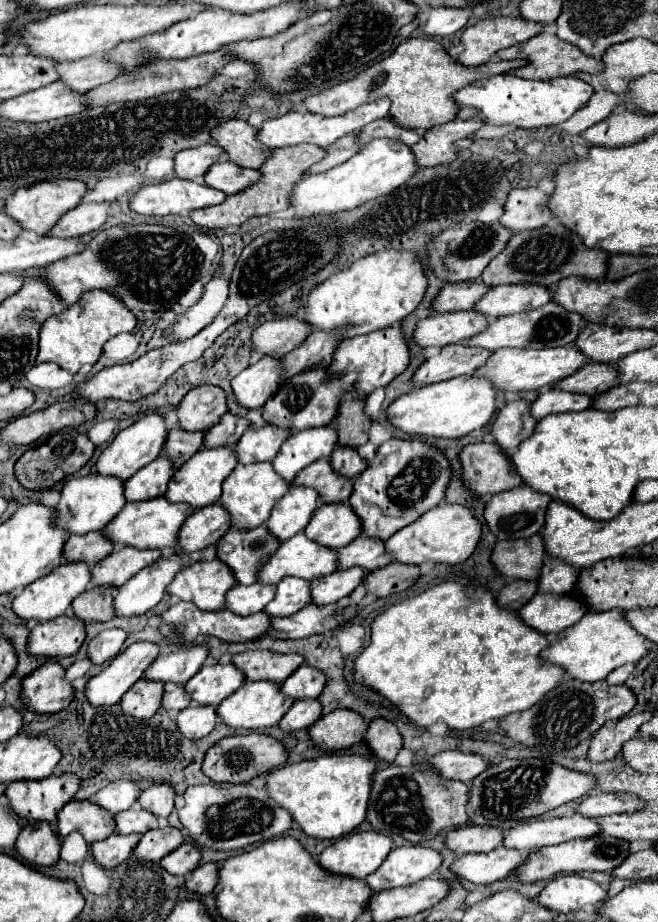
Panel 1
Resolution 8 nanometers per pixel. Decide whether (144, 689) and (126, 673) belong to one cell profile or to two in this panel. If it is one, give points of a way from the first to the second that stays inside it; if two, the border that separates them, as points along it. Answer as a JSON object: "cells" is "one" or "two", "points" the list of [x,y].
{"cells":"two","points":[[120,703],[122,696],[124,696],[124,694],[128,692],[128,690],[130,690],[130,688],[143,675]]}

